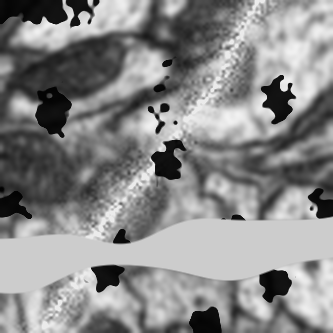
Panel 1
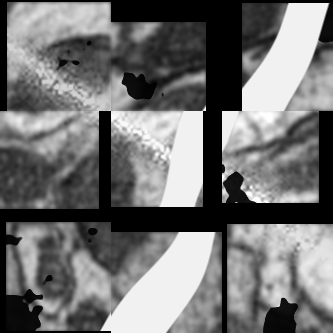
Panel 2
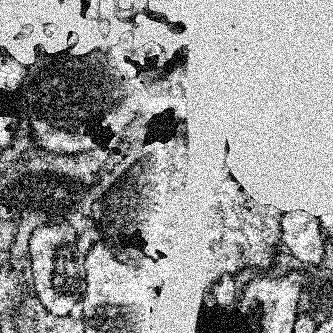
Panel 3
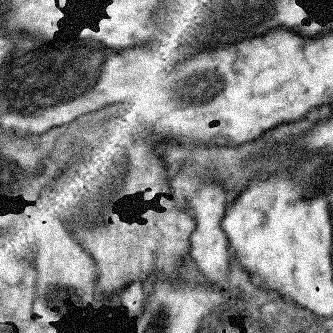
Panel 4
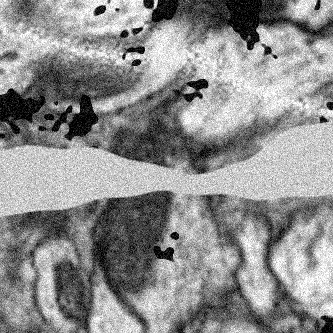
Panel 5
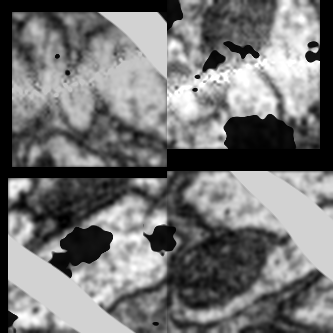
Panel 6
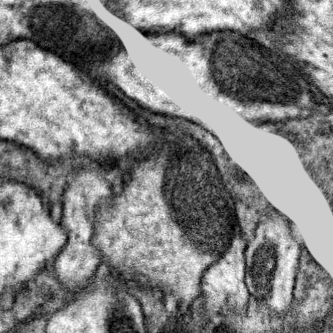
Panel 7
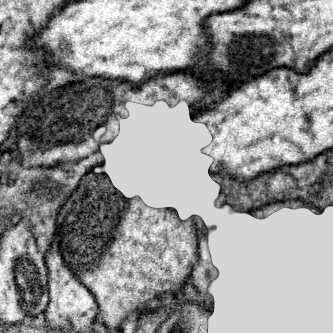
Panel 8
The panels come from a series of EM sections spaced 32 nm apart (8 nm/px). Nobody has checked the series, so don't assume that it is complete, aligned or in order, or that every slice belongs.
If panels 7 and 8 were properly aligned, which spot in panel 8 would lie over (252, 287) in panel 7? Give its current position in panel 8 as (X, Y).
(40, 305)

